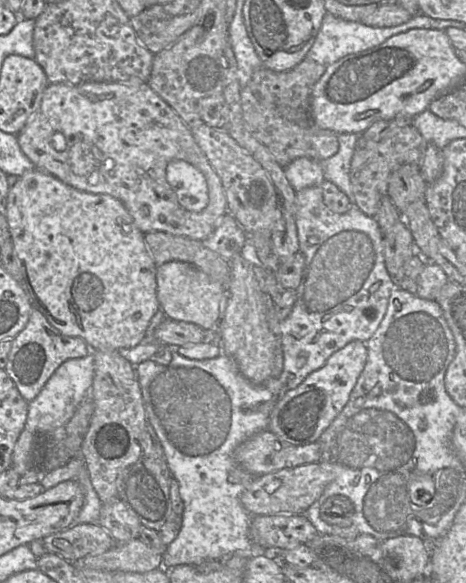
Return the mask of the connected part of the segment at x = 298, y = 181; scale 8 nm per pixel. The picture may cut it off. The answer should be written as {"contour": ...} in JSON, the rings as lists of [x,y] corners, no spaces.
{"contour":[[[306,157],[293,160],[284,167],[284,171],[286,178],[296,192],[320,185],[325,180],[321,162]]]}

